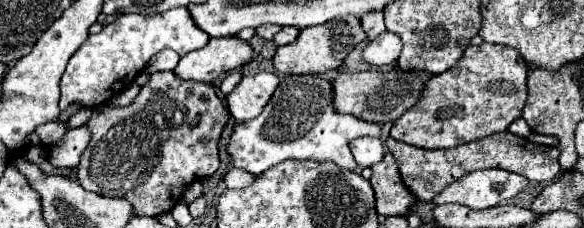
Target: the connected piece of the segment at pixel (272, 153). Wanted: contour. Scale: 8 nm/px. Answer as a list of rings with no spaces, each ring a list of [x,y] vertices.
[[[286,76],[276,88],[272,100],[256,120],[238,124],[230,136],[228,154],[236,168],[256,176],[284,160],[334,162],[340,168],[354,170],[350,144],[354,138],[382,136],[382,126],[366,122],[352,114],[338,114],[332,104],[332,84],[320,76]]]

